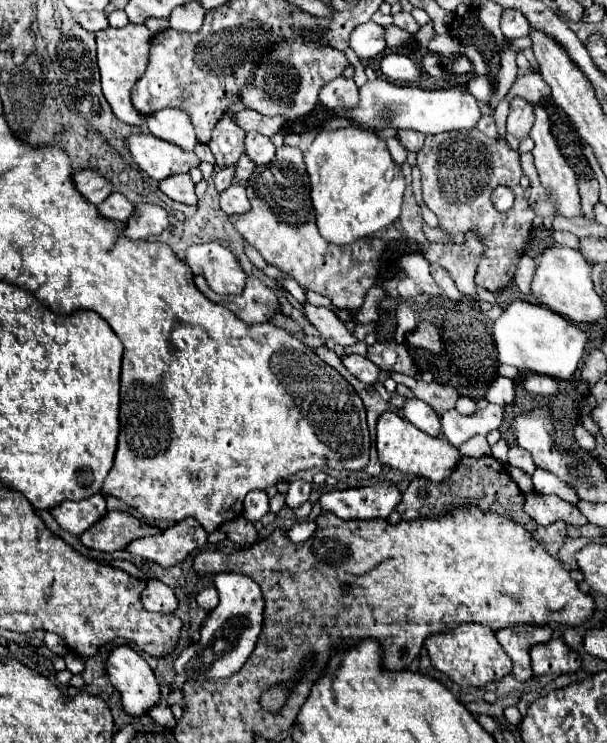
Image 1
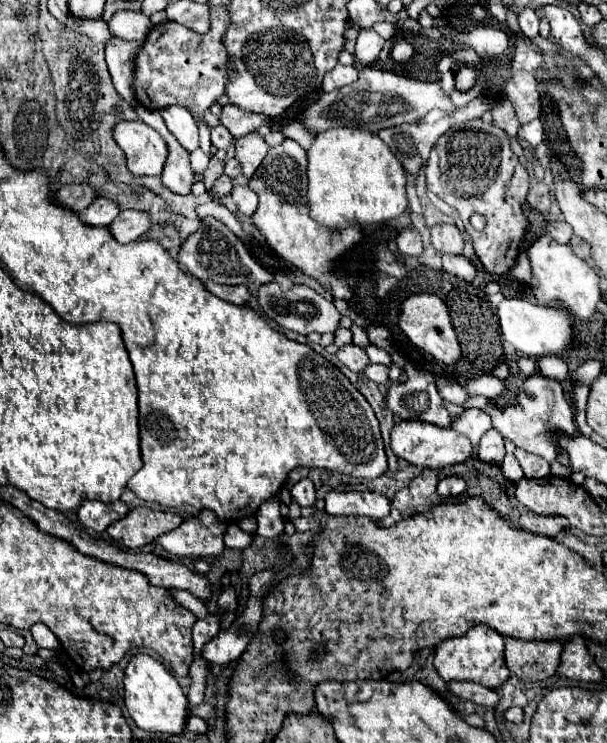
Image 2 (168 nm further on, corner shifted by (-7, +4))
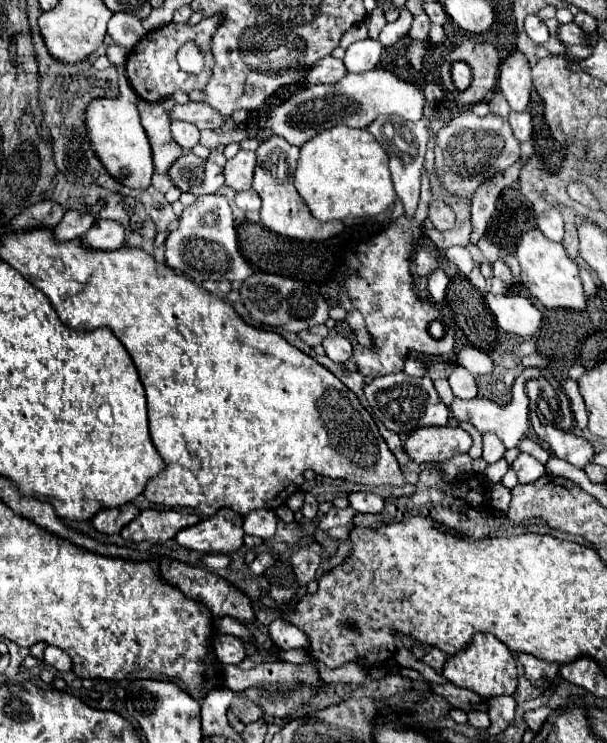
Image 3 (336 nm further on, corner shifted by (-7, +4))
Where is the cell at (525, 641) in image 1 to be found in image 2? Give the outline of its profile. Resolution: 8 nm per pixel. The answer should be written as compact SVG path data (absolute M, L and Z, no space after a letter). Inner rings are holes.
M505 637L505 661L513 675L525 683L539 683L555 675L561 641L525 641Z

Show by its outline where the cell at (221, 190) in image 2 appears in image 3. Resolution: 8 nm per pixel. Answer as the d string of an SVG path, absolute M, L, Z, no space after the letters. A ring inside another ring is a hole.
M219 195L197 197L193 205L183 209L177 231L169 231L169 237L165 241L165 261L171 269L183 273L197 285L201 285L205 279L245 281L253 271L237 249L237 233L231 207L227 199Z

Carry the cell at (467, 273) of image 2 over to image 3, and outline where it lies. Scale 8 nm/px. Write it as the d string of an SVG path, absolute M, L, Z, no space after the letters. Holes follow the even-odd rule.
M449 247L449 249L445 251L445 255L447 255L447 259L449 259L451 263L457 265L457 269L459 269L463 275L469 275L469 273L471 273L471 269L473 269L473 257L471 257L471 253L469 253L465 247Z

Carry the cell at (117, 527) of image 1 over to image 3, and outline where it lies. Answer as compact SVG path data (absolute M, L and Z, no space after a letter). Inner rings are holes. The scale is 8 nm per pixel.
M147 509L141 511L139 517L125 527L125 531L135 541L169 541L189 525L191 519L185 513Z

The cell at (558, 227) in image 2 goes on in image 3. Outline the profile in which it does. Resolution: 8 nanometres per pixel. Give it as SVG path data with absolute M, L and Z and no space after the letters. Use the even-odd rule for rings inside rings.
M549 209L537 217L537 227L551 241L563 239L563 217L557 209Z

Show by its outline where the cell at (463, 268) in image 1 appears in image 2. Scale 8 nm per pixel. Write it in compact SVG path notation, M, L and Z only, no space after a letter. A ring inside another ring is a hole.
M435 225L431 229L431 243L439 253L447 253L447 255L463 255L463 247L465 241L461 237L461 231L455 225Z

